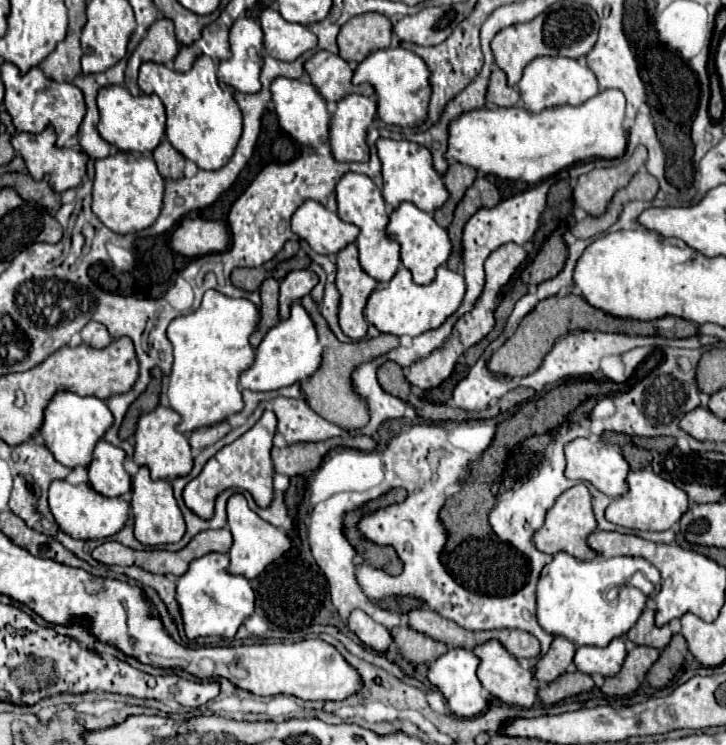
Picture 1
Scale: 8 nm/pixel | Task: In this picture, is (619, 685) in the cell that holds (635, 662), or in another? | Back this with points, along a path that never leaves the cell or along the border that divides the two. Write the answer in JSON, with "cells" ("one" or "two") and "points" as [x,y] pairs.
{"cells":"one","points":[[627,674]]}

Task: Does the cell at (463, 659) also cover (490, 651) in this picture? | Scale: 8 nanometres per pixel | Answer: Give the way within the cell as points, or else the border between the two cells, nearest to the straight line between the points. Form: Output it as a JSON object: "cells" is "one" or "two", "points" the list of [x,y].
{"cells":"two","points":[[473,651],[480,660],[477,676],[486,693]]}

